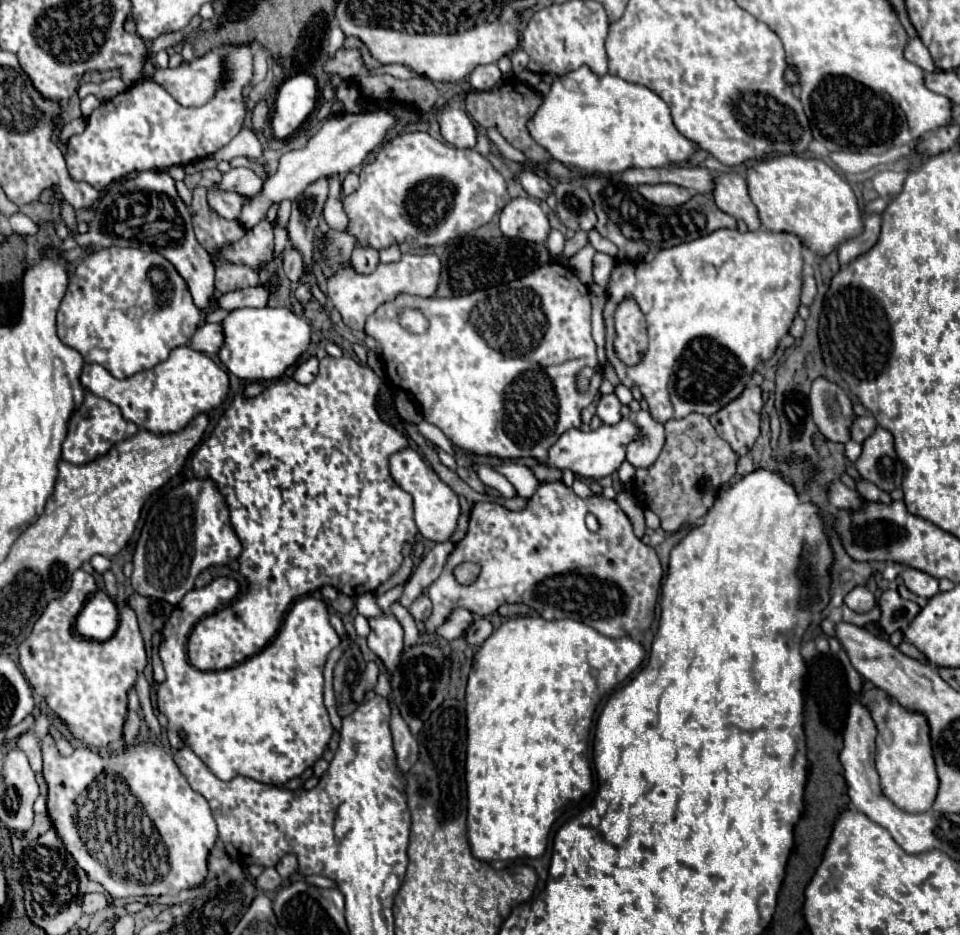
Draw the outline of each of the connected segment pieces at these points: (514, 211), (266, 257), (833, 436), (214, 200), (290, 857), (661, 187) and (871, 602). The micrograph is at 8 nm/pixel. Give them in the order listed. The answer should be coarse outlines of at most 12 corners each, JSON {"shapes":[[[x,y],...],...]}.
{"shapes":[[[531,198],[501,210],[501,232],[543,244],[551,232],[547,214]],[[261,220],[223,250],[233,264],[261,268],[273,258],[273,226]],[[817,378],[809,400],[819,432],[849,442],[855,414],[837,384]],[[209,188],[209,206],[237,220],[245,196]],[[285,854],[277,864],[281,878],[297,872],[297,856]],[[675,184],[639,186],[639,194],[659,206],[681,206],[691,190]],[[857,586],[845,596],[845,604],[857,614],[875,608],[875,596]]]}

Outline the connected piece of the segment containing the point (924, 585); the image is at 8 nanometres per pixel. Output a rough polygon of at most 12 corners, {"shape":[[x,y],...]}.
{"shape":[[903,568],[903,584],[917,596],[939,592],[937,580],[917,568]]}

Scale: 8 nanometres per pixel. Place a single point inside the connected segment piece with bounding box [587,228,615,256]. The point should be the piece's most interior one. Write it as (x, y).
(595, 240)

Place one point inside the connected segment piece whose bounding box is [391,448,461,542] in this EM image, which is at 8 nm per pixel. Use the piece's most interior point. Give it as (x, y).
(436, 506)

